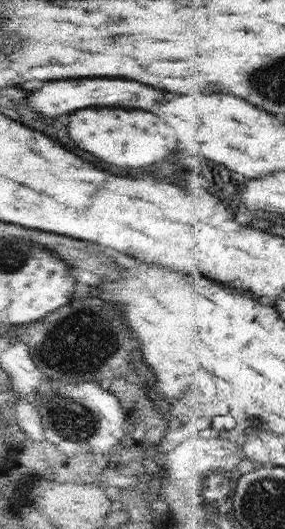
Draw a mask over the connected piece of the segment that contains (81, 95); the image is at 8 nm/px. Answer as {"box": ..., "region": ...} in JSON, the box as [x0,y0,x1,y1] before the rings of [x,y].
{"box":[26,79,162,119],"region":[[[66,79],[66,81],[50,81],[40,89],[32,89],[26,97],[26,103],[32,107],[32,111],[40,113],[44,119],[54,119],[60,115],[70,115],[76,109],[84,109],[90,105],[102,105],[102,107],[136,107],[136,109],[150,109],[154,101],[162,97],[162,91],[146,87],[136,81],[126,79]]]}

